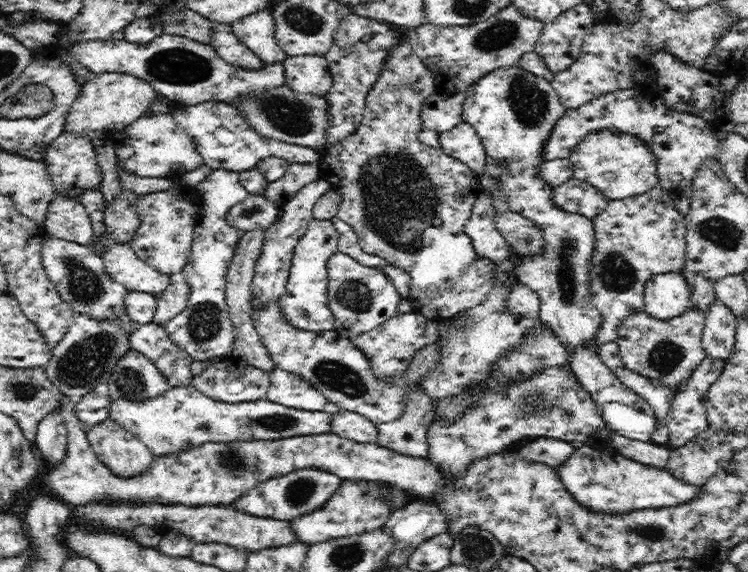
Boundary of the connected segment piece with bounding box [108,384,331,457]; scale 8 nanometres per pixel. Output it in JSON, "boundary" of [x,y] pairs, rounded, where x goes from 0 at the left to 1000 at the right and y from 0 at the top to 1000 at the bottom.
{"boundary":[[[257,671],[250,677],[222,678],[203,696],[176,698],[146,696],[146,734],[163,750],[179,759],[190,771],[209,799],[222,799],[229,794],[249,790],[262,781],[275,778],[277,773],[299,773],[299,769],[320,769],[326,764],[332,769],[372,769],[372,766],[406,764],[417,759],[441,755],[443,724],[434,719],[410,719],[390,713],[364,703],[361,698],[349,701],[303,705],[262,682]]]}

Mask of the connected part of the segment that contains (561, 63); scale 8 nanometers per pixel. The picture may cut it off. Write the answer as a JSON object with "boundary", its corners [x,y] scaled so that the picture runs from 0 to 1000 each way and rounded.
{"boundary":[[[777,5],[729,40],[715,89],[730,107],[737,128],[757,122],[770,105],[783,56],[797,37],[787,12]]]}

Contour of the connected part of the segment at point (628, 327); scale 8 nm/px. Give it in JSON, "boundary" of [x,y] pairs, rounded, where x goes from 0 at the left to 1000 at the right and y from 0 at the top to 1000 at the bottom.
{"boundary":[[[924,537],[912,554],[898,554],[890,563],[872,559],[861,544],[840,554],[828,573],[828,591],[822,596],[832,640],[888,673],[898,685],[905,684],[945,624],[940,608],[943,552],[941,544]]]}

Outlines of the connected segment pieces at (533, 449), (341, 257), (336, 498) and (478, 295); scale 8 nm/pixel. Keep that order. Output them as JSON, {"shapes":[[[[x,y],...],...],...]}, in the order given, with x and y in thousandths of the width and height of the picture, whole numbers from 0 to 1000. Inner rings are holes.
{"shapes":[[[[715,764],[714,771],[694,788],[706,801],[733,809],[733,815],[750,816],[769,787],[763,773],[751,767]]],[[[449,437],[447,444],[441,444],[436,470],[436,533],[444,547],[444,573],[456,591],[472,596],[481,584],[493,580],[492,577],[503,573],[533,547],[529,531],[536,517],[512,469],[485,465],[469,446]]],[[[457,837],[455,850],[445,857],[433,881],[409,899],[396,899],[385,911],[385,920],[396,942],[410,953],[436,948],[439,942],[515,920],[528,892],[537,890],[551,874],[552,869],[540,855],[517,851],[517,846],[500,844],[491,837]]],[[[541,65],[535,73],[533,84],[523,94],[516,115],[505,142],[503,142],[501,154],[496,157],[491,168],[489,192],[485,206],[476,227],[461,236],[460,243],[444,245],[441,255],[434,255],[426,269],[426,308],[437,315],[443,323],[449,325],[451,332],[457,343],[457,357],[452,367],[451,381],[463,388],[476,404],[480,418],[481,434],[489,441],[511,451],[519,463],[532,465],[547,481],[545,491],[545,517],[549,542],[566,549],[570,556],[578,558],[584,565],[602,556],[610,545],[620,542],[622,537],[631,538],[642,531],[642,524],[647,521],[647,514],[652,510],[652,500],[659,486],[659,458],[654,451],[642,448],[635,437],[634,421],[628,413],[620,406],[623,385],[628,379],[632,367],[632,357],[644,336],[643,322],[640,320],[642,308],[636,306],[631,292],[622,283],[615,283],[610,276],[602,274],[592,262],[583,260],[575,253],[570,253],[559,245],[559,231],[564,224],[563,215],[563,189],[567,177],[582,157],[582,140],[575,121],[564,108],[564,103],[552,89],[549,77],[544,73]]]]}

